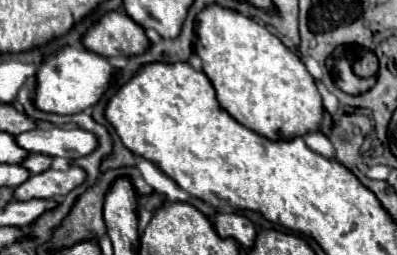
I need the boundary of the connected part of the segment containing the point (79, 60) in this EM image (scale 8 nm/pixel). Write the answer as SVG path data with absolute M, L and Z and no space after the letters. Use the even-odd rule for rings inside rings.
M61 47L57 53L43 57L37 69L37 85L35 85L35 107L39 111L57 113L57 115L73 115L89 109L95 105L101 95L111 85L111 77L115 73L115 67L109 65L109 61L97 53L75 49L75 47Z

